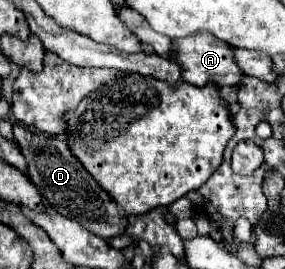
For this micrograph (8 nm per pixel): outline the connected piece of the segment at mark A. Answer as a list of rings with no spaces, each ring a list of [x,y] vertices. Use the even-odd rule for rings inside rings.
[[[198,34],[198,38],[186,38],[186,42],[174,42],[178,56],[174,62],[182,62],[186,66],[186,82],[194,86],[206,86],[208,82],[214,82],[218,88],[230,86],[230,88],[240,88],[240,82],[244,78],[244,72],[240,70],[234,50],[230,44],[210,36],[210,34]]]

